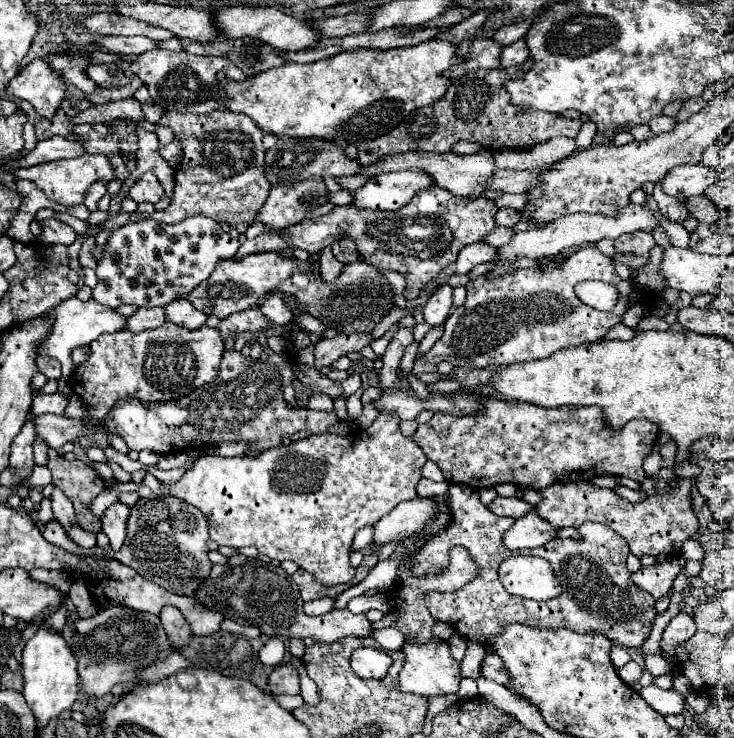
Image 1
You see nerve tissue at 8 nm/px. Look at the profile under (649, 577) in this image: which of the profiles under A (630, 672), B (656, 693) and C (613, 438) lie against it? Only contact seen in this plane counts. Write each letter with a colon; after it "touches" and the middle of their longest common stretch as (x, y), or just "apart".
A: apart
B: apart
C: apart

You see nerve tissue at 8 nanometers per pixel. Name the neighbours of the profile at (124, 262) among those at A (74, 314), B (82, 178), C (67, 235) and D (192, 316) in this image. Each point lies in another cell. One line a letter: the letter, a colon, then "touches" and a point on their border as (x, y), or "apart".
A: touches (103, 305)
B: apart
C: apart
D: touches (173, 301)

